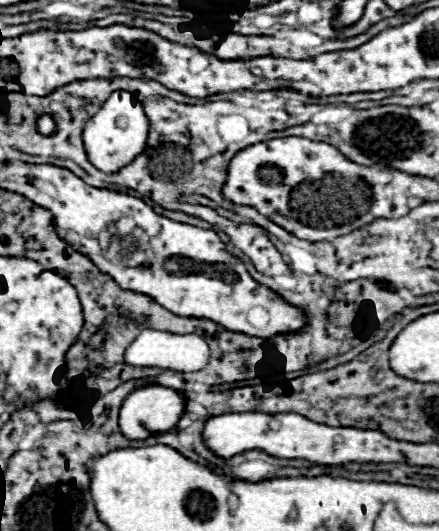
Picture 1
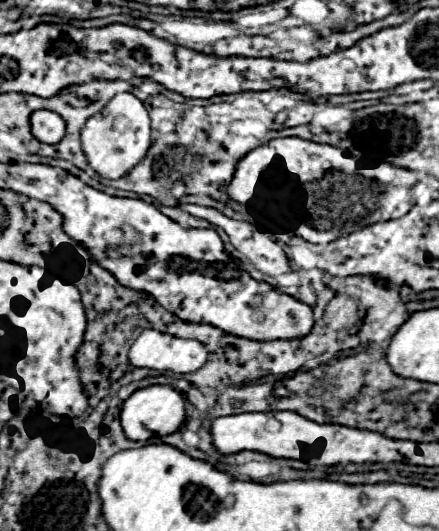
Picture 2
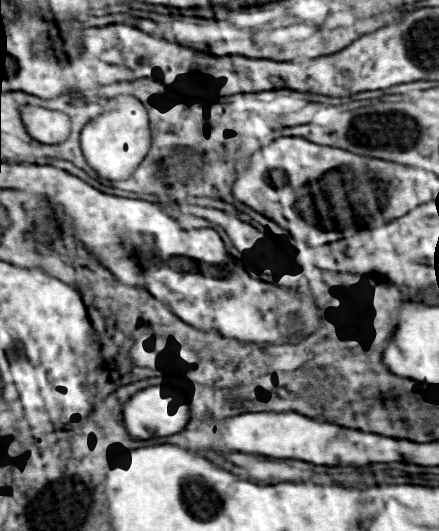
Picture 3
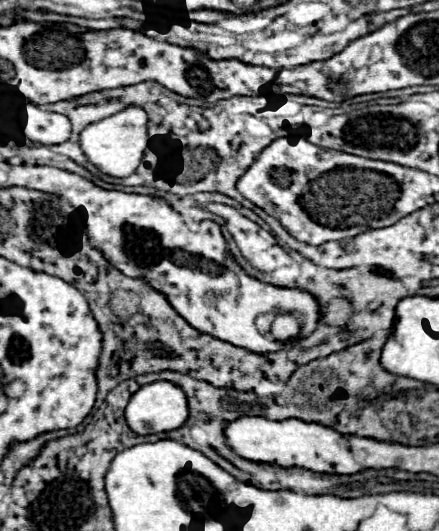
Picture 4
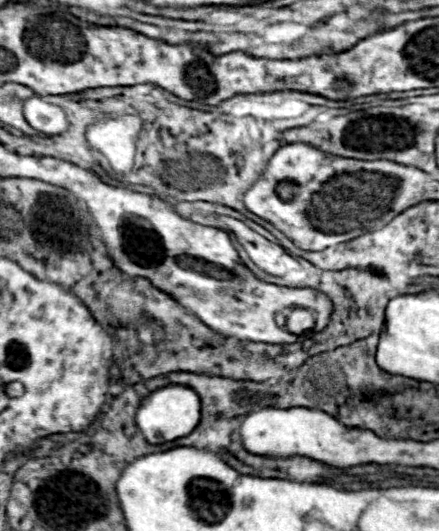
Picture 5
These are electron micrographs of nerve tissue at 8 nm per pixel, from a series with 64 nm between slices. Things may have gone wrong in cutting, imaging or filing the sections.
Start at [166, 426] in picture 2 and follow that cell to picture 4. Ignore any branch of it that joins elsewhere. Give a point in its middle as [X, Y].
[155, 409]

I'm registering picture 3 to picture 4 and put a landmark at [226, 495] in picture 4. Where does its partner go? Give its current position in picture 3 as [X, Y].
[226, 494]

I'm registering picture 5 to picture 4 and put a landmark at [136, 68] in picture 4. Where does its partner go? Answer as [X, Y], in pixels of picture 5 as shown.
[136, 69]

